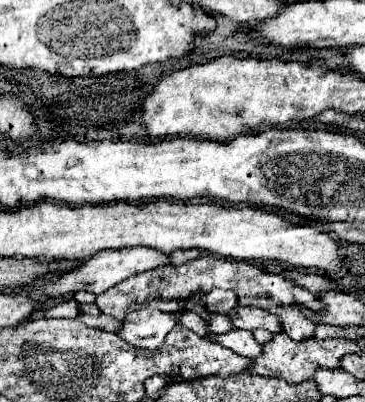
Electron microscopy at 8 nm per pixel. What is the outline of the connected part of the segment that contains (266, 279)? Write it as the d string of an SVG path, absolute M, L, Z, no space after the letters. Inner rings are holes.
M203 255L195 261L187 261L187 263L177 265L177 267L157 267L153 271L137 273L137 275L129 277L127 281L115 285L113 289L97 295L97 305L99 305L101 313L113 315L115 319L123 321L125 311L131 303L145 303L151 299L187 299L193 293L207 293L215 287L235 291L237 301L243 307L247 307L247 305L261 307L261 309L281 317L283 331L293 341L311 339L313 329L317 327L317 321L309 319L309 315L305 315L303 309L309 313L319 313L323 309L323 301L319 299L319 295L309 293L307 289L303 289L295 281L285 279L285 277L275 275L275 273L269 273L269 271L263 271L261 267L255 267L247 261L229 261L229 259L219 259L215 255ZM243 291L245 291L245 295L243 295Z

